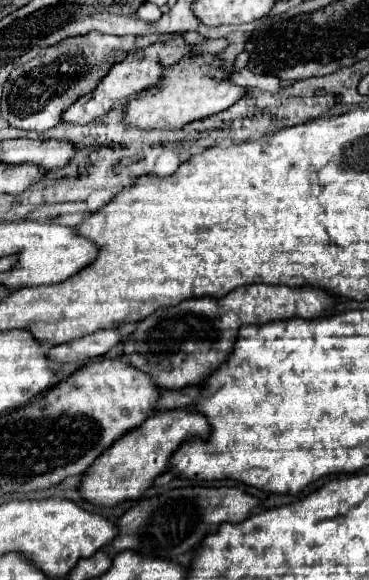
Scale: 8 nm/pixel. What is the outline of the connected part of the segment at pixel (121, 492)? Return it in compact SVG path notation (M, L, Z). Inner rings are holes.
M176 408L176 410L160 410L142 424L142 428L136 428L126 438L118 440L110 452L104 452L86 472L82 480L82 496L88 502L102 504L102 506L114 506L124 500L140 498L152 482L168 470L170 458L174 452L182 446L182 442L192 438L210 438L210 424L204 414L188 410L188 408Z

